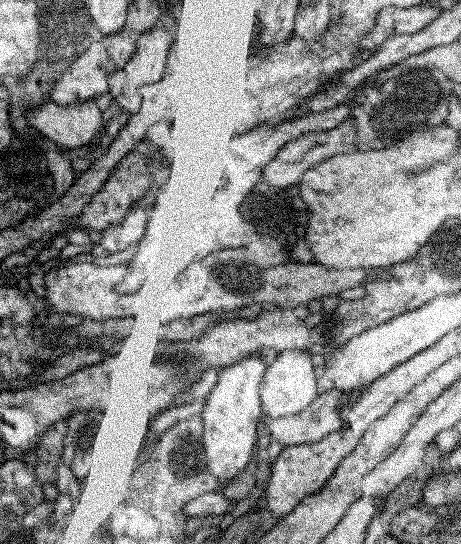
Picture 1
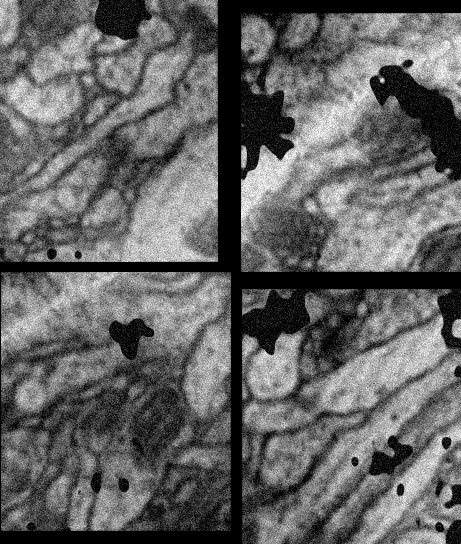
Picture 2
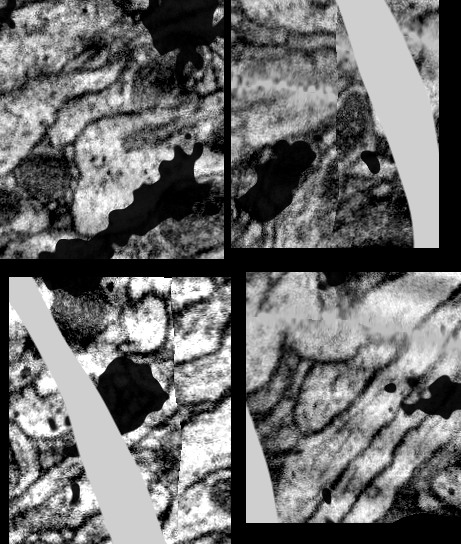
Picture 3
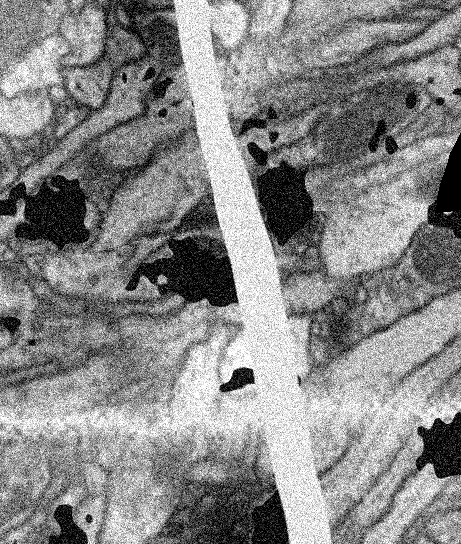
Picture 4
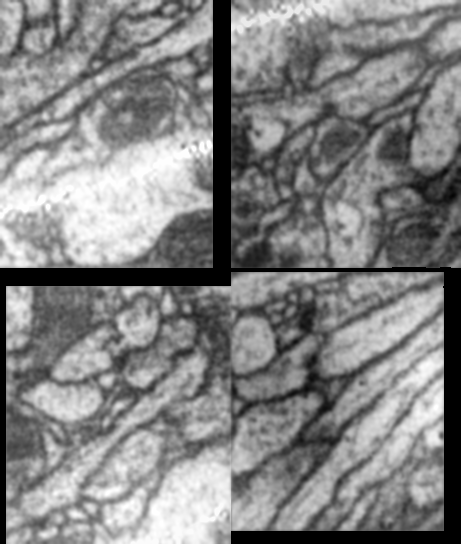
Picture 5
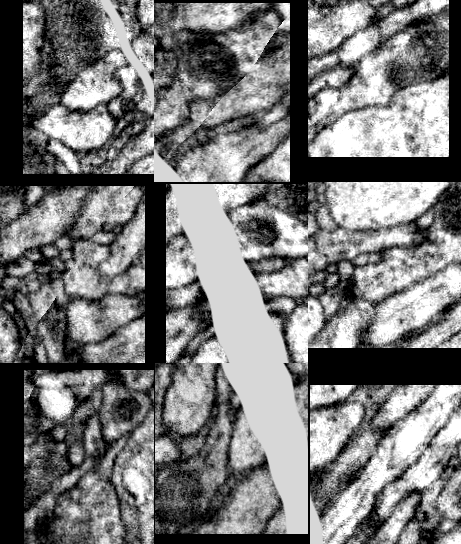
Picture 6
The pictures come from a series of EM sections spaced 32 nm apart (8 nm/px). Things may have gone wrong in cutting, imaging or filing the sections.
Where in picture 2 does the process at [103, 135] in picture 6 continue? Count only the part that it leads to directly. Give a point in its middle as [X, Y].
[50, 104]

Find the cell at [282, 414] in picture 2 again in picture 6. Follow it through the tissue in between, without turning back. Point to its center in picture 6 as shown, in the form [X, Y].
[343, 336]

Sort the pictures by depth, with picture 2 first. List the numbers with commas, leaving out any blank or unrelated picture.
2, 4, 3, 1, 5, 6

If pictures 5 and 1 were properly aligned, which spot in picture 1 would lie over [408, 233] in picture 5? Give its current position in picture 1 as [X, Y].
[207, 540]

